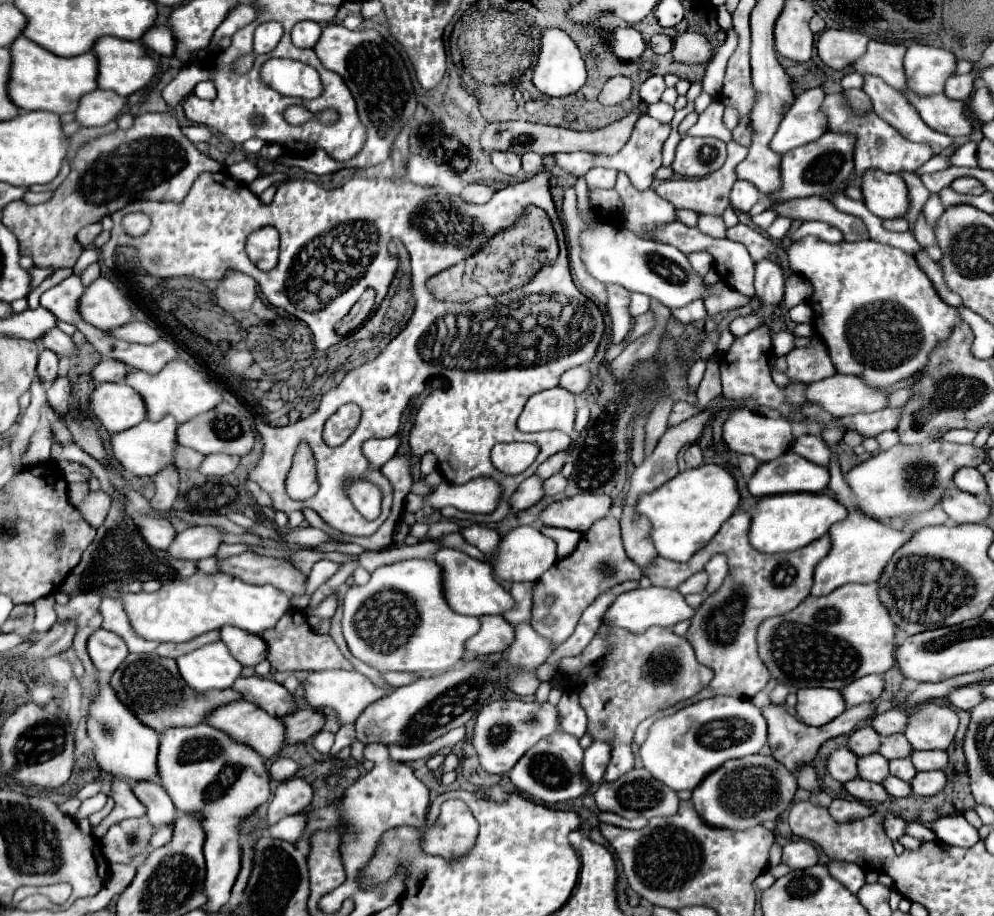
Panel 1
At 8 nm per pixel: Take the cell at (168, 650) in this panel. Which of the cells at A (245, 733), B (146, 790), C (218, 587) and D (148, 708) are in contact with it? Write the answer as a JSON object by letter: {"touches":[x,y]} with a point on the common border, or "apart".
{"A":"apart","B":"apart","C":{"touches":[189,639]},"D":{"touches":[164,656]}}

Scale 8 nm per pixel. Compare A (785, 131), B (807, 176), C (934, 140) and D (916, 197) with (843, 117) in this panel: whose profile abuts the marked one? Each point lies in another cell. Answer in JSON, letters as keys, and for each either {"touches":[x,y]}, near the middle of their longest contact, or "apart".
{"A":{"touches":[824,112]},"B":{"touches":[854,143]},"C":{"touches":[901,133]},"D":{"touches":[907,170]}}

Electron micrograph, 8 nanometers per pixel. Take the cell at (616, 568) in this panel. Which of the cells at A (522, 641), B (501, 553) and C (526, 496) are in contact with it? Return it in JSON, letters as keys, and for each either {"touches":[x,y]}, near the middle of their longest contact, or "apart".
{"A":{"touches":[541,636]},"B":{"touches":[546,572]},"C":"apart"}

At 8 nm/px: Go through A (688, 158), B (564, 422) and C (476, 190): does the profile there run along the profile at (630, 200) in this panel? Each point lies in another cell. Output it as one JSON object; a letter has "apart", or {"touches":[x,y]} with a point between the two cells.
{"A":"apart","B":"apart","C":"apart"}

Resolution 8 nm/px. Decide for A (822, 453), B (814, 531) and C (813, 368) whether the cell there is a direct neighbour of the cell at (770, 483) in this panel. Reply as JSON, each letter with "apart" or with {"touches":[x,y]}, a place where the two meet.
{"A":{"touches":[806,458]},"B":{"touches":[792,492]},"C":"apart"}

